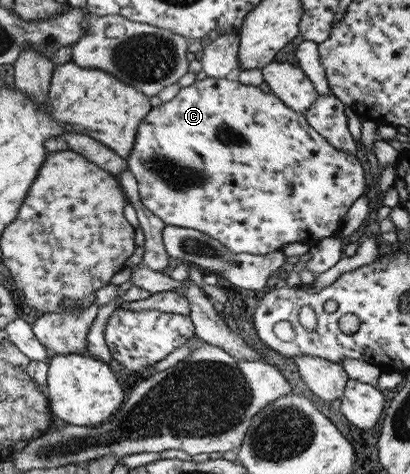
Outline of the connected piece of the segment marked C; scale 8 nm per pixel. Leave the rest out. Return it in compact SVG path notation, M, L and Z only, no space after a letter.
M232 76L229 78L205 77L202 80L195 80L189 86L180 87L172 100L151 107L150 112L138 123L133 147L125 161L127 172L130 172L137 182L140 202L165 225L203 232L210 238L221 242L232 253L260 255L278 251L290 242L302 242L311 247L321 238L335 235L338 232L341 227L341 219L346 211L364 192L366 185L369 185L366 168L360 165L357 156L357 154L348 154L330 146L325 138L308 126L303 114L290 110L272 94L264 94L257 86L240 84Z

